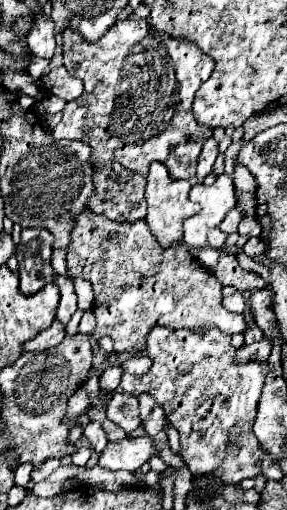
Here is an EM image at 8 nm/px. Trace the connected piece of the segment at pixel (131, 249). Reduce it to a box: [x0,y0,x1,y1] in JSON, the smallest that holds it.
[66,210,246,354]

